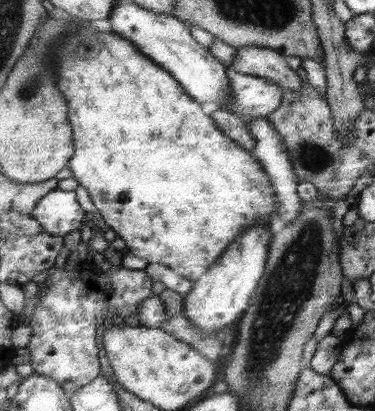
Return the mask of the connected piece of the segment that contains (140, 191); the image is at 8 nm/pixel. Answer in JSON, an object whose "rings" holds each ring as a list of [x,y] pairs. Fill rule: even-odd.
{"rings":[[[77,19],[76,26],[79,30],[70,30],[71,36],[65,46],[59,50],[59,68],[61,68],[61,86],[58,87],[64,92],[69,103],[69,118],[74,128],[74,140],[76,151],[73,158],[68,162],[68,167],[74,172],[74,179],[78,181],[89,193],[92,203],[94,203],[98,217],[103,223],[112,229],[117,237],[126,243],[126,248],[133,255],[140,259],[145,259],[151,264],[163,264],[181,274],[191,282],[197,283],[198,280],[209,270],[217,260],[233,244],[233,241],[244,234],[247,227],[253,223],[265,221],[271,223],[271,215],[275,214],[275,192],[269,184],[269,176],[261,169],[255,157],[249,151],[241,148],[240,145],[230,139],[216,123],[216,120],[203,112],[201,103],[193,99],[189,93],[181,90],[181,83],[172,75],[171,72],[161,68],[153,59],[139,50],[130,40],[121,34],[111,32],[100,32],[89,25],[89,21]]]}

